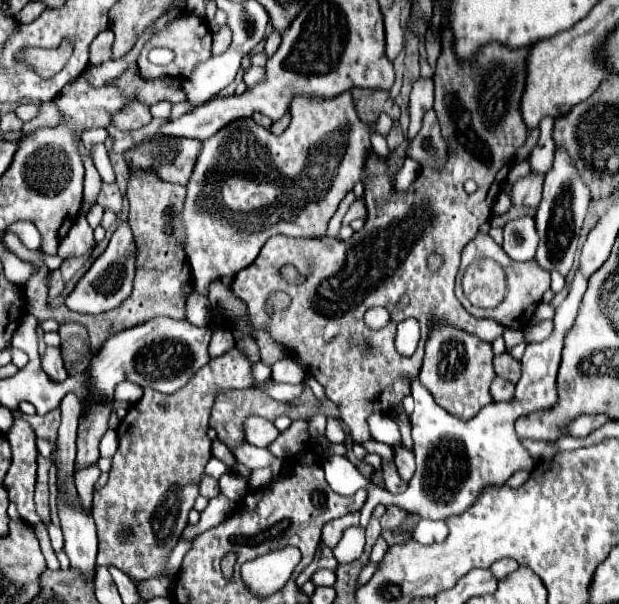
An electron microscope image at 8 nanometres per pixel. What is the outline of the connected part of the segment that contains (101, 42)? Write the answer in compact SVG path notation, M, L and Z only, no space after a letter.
M103 30L97 34L97 38L91 42L89 46L89 66L107 62L113 58L113 32L111 30Z

